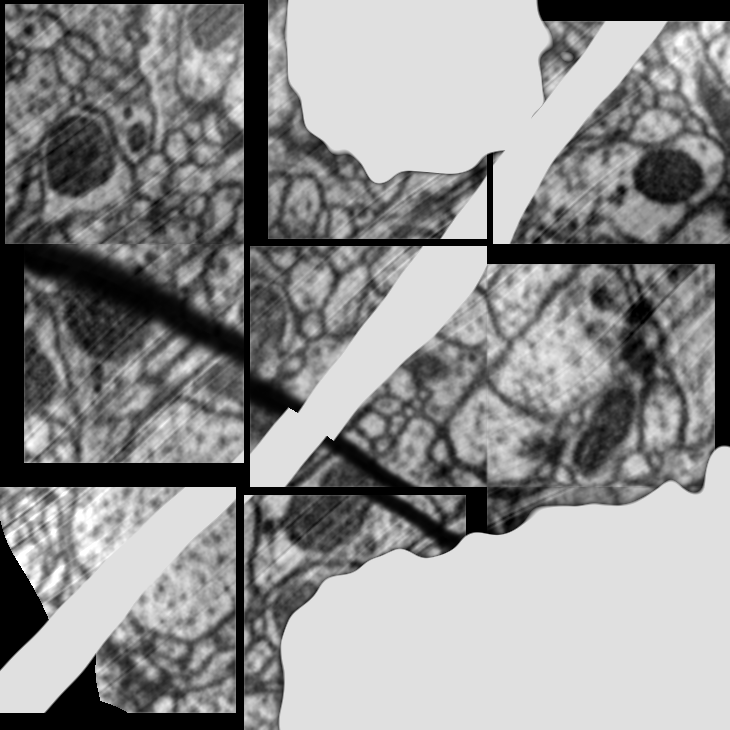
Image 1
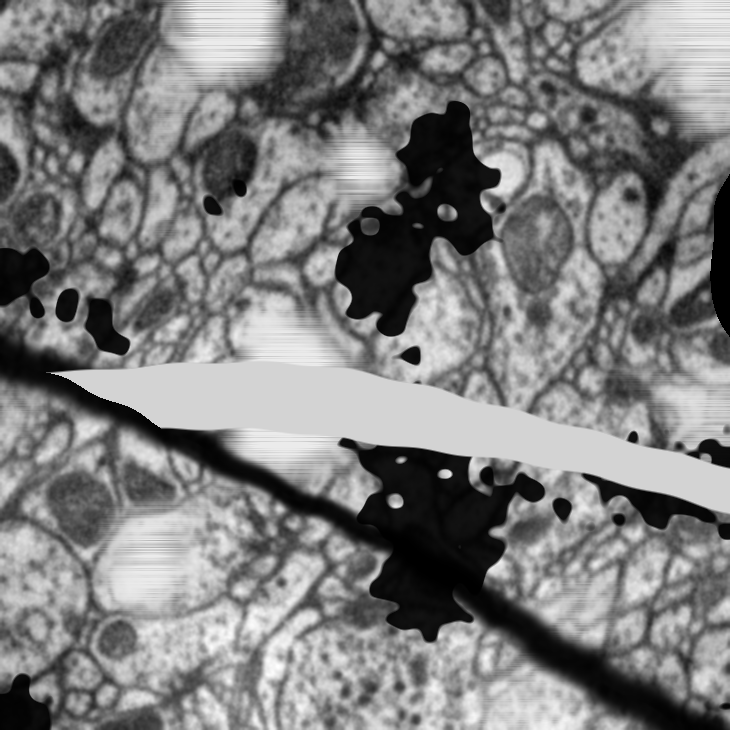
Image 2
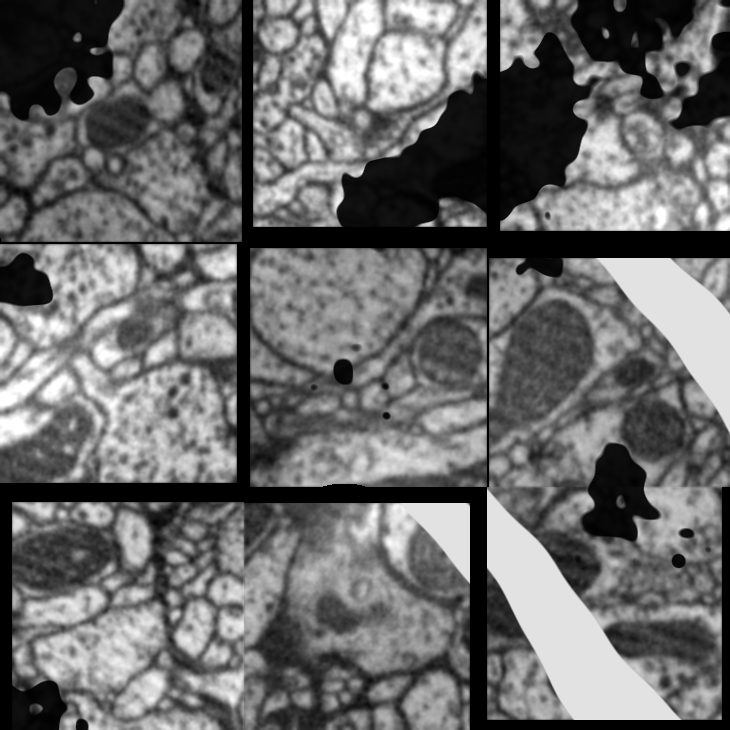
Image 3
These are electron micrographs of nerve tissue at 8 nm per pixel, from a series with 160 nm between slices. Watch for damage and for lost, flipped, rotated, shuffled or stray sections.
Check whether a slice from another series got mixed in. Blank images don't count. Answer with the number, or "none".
none

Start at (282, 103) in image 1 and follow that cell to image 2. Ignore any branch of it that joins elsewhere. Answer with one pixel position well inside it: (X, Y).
(163, 100)

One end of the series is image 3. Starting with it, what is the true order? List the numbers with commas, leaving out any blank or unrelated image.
3, 1, 2

